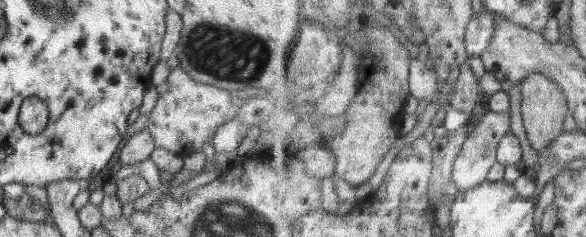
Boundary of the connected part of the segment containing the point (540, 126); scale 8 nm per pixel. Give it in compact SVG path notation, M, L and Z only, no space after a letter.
M534 73L521 85L523 91L523 118L533 149L543 158L556 139L564 133L564 123L570 113L569 99L564 87L544 73Z

